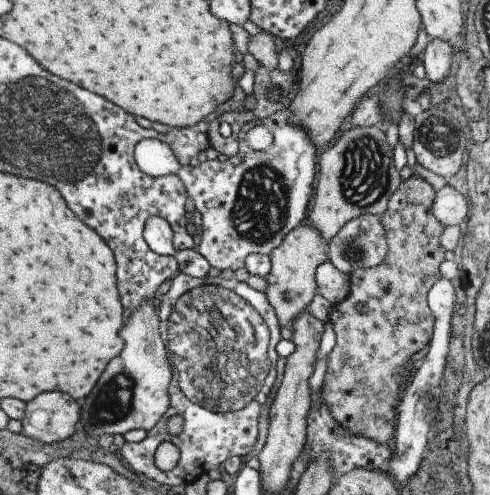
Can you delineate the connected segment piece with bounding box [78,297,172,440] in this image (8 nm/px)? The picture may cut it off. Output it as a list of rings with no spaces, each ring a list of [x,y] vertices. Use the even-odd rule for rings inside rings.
[[[158,297],[143,300],[135,312],[132,311],[129,322],[125,322],[119,330],[125,346],[113,360],[109,360],[97,384],[79,403],[78,429],[93,436],[94,440],[101,434],[122,435],[133,429],[148,431],[169,406],[167,388],[172,373],[167,363],[165,345],[159,336],[157,303]]]

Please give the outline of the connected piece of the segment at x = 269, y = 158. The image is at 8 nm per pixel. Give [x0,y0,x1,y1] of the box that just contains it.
[133,109,317,270]

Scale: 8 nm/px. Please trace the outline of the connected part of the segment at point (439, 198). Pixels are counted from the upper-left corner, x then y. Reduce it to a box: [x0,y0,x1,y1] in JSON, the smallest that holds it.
[430,184,467,227]

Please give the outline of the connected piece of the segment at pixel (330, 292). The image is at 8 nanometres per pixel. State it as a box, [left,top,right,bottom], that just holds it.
[315,261,349,305]

